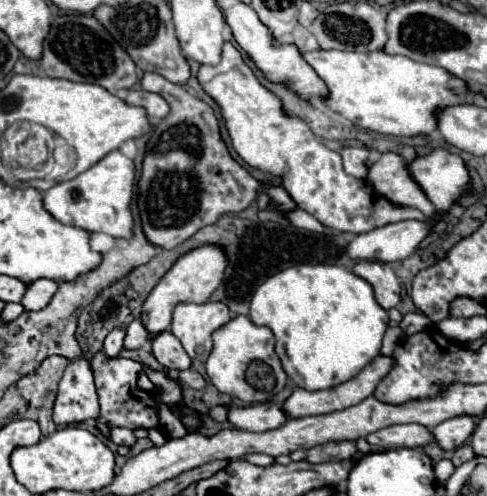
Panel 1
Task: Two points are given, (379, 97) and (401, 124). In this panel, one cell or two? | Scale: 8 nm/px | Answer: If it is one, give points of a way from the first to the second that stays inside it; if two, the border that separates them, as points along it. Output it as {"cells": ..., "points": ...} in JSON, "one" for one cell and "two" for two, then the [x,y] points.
{"cells":"one","points":[[402,123]]}

